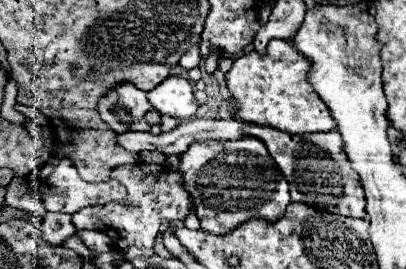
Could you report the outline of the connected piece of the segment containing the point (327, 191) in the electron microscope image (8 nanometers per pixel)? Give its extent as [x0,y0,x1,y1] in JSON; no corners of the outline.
[242,122,366,218]

